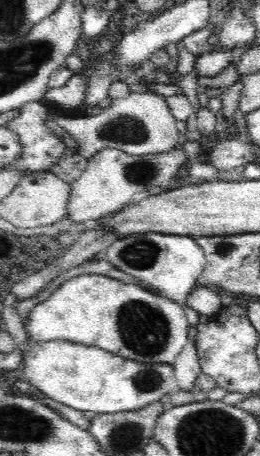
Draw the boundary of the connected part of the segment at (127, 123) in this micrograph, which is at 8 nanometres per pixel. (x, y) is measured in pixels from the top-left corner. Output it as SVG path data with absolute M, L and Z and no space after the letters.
M134 91L125 99L109 100L107 107L97 116L57 118L57 124L75 138L78 143L77 152L87 160L105 148L122 150L126 156L161 154L173 150L181 137L176 119L167 105L167 98Z

